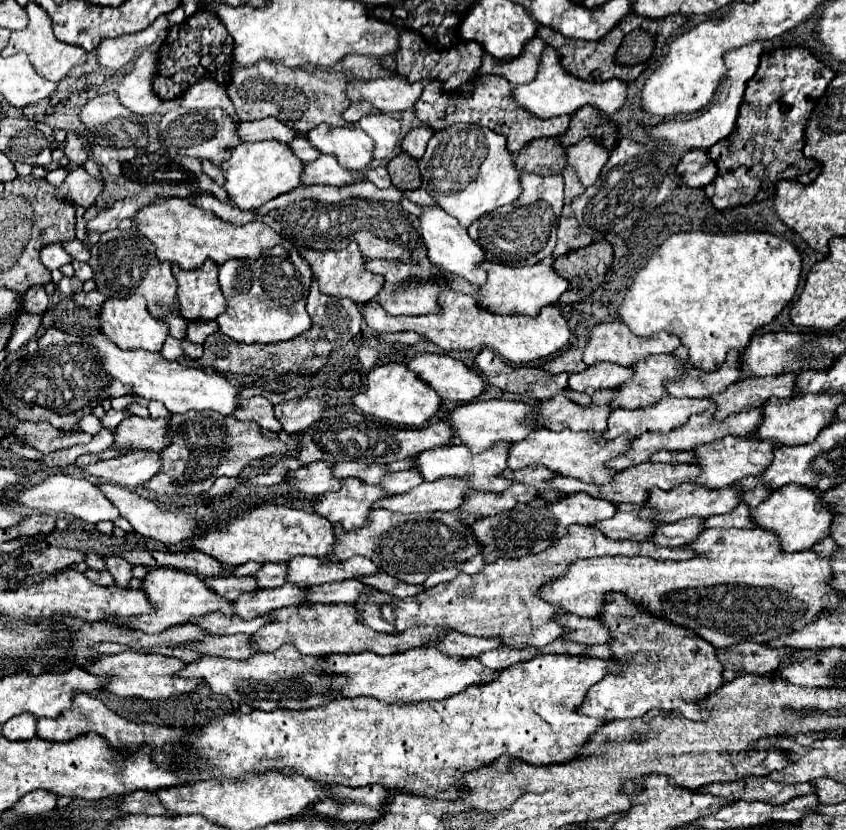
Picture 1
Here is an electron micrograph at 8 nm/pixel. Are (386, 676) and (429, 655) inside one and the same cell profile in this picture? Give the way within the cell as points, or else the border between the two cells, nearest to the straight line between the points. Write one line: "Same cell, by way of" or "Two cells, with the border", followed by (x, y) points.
Same cell, by way of (407, 666)

